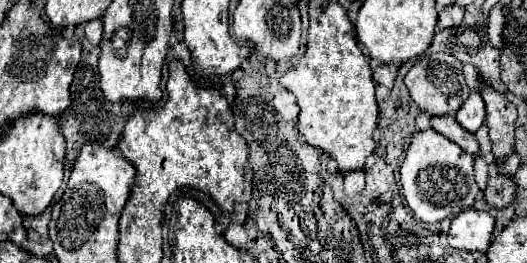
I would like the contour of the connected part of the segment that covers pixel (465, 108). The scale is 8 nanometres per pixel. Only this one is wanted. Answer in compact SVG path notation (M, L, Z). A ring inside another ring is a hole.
M470 94L468 100L462 104L462 108L456 114L460 126L464 126L468 132L476 132L486 118L486 104L480 94Z

